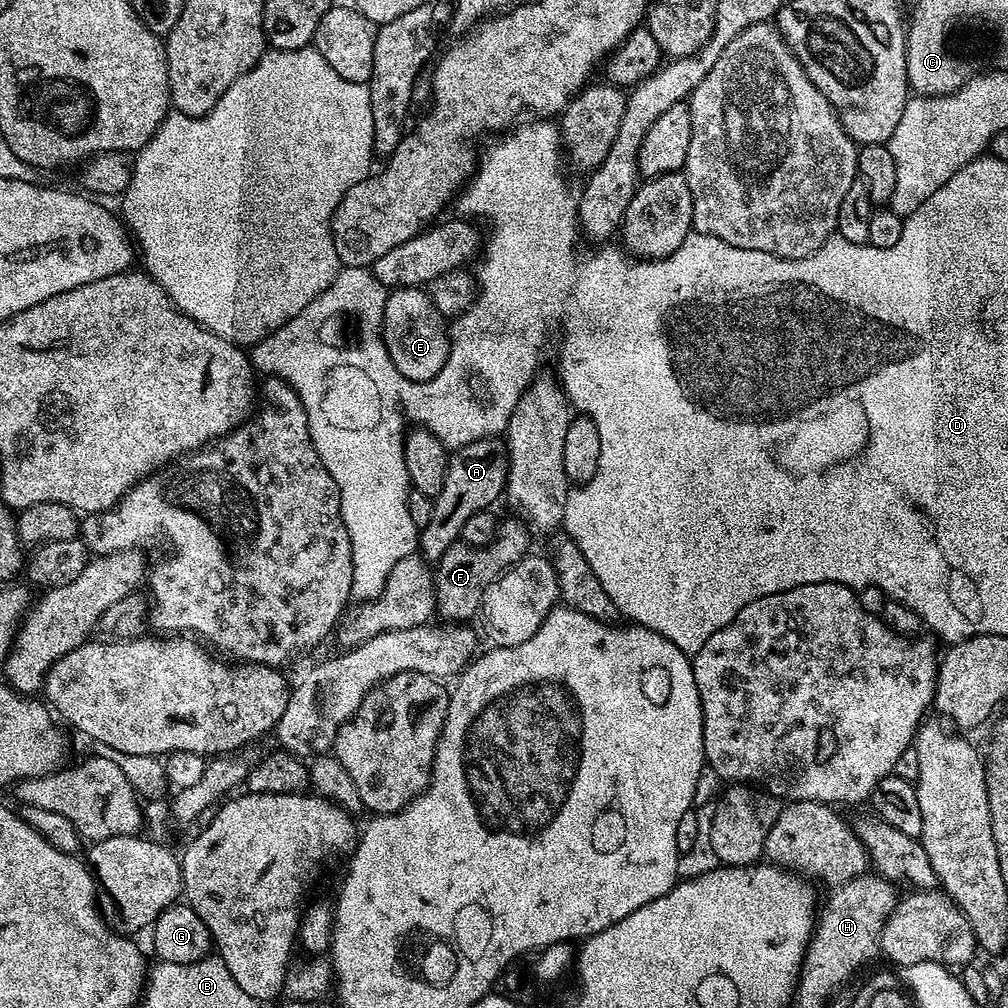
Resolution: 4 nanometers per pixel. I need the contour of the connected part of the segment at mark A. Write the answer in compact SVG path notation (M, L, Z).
M489 434L483 436L478 442L470 442L466 446L455 449L449 455L448 469L445 472L445 480L442 482L441 492L432 501L434 514L430 514L430 522L418 532L418 552L425 560L435 562L450 550L450 546L457 543L462 536L462 528L466 526L467 519L478 514L484 509L491 509L495 500L505 495L508 482L508 457L506 444L503 439Z

